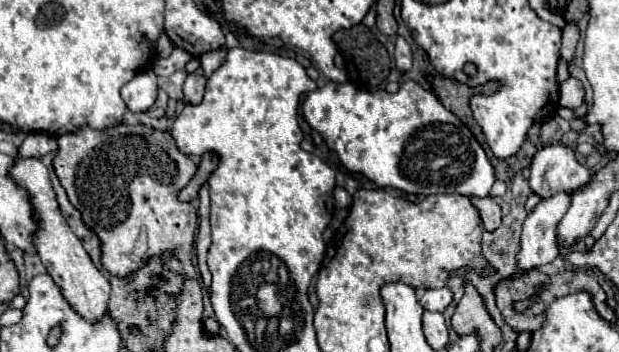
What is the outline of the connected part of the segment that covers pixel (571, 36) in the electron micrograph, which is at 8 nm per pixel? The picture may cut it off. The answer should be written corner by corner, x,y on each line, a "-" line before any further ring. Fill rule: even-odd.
574,21
568,23
568,25
564,27
564,31
562,31
562,57
564,57
566,61
572,59
574,51
576,51
578,37
580,37
580,29
578,29
578,25
576,25

